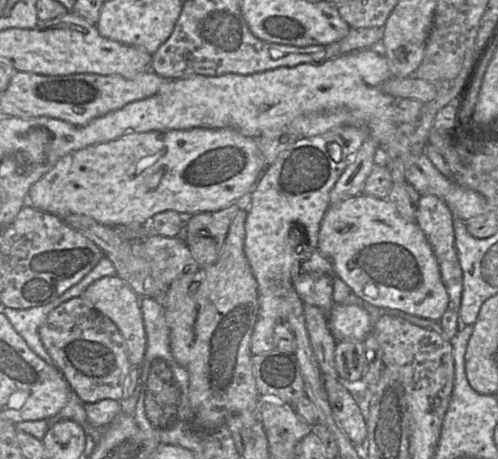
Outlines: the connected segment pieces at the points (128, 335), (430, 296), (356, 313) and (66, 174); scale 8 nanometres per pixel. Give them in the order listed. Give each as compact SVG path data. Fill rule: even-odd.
M118 276L101 278L87 287L80 297L86 305L110 319L118 328L126 345L126 353L132 368L139 367L146 350L146 333L139 305L139 297Z
M358 194L330 205L321 222L317 249L332 264L335 276L346 283L364 304L381 310L400 310L435 321L439 321L448 308L449 295L426 234L416 222L405 220L387 198ZM367 283L377 286L377 298L365 294Z
M335 304L327 315L328 326L337 342L363 341L372 334L372 319L363 304Z
M233 128L133 133L64 156L30 187L27 199L30 207L62 220L69 214L80 214L108 227L149 224L155 214L163 211L170 210L182 216L191 216L242 203L247 200L265 169L257 139L244 136Z

